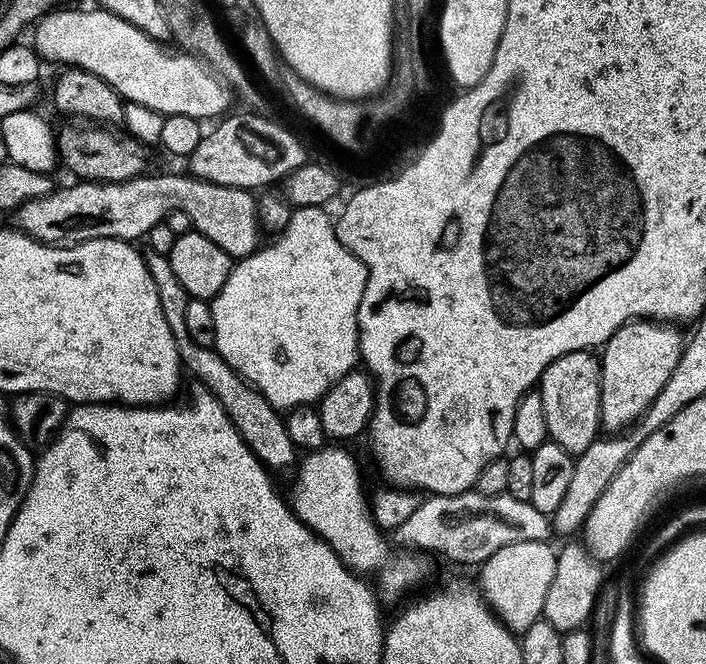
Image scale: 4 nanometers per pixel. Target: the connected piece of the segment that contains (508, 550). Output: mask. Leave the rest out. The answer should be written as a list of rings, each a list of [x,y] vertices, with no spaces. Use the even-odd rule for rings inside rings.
[[[517,538],[514,543],[490,554],[490,558],[479,565],[478,591],[488,607],[512,632],[523,634],[530,630],[530,626],[534,626],[534,622],[542,619],[546,590],[550,590],[550,582],[554,579],[557,555],[555,547],[552,549],[540,540]]]

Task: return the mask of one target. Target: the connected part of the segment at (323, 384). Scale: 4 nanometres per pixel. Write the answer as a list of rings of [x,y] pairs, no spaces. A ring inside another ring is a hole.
[[[297,208],[293,211],[290,222],[275,237],[273,244],[265,243],[256,249],[251,256],[237,259],[228,273],[228,281],[222,286],[220,293],[211,301],[214,314],[214,326],[216,327],[215,349],[223,356],[224,360],[239,376],[247,377],[254,382],[255,387],[265,394],[272,392],[284,392],[285,409],[291,410],[301,406],[315,405],[342,378],[347,372],[353,371],[358,364],[358,345],[360,334],[356,330],[356,311],[360,305],[362,294],[366,290],[368,281],[368,267],[361,262],[354,253],[346,250],[342,242],[336,237],[336,225],[323,213],[322,208]]]

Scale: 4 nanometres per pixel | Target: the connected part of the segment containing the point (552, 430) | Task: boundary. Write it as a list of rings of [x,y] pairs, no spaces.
[[[588,350],[557,355],[543,372],[538,391],[546,411],[548,440],[573,454],[585,452],[601,431],[599,359]]]

